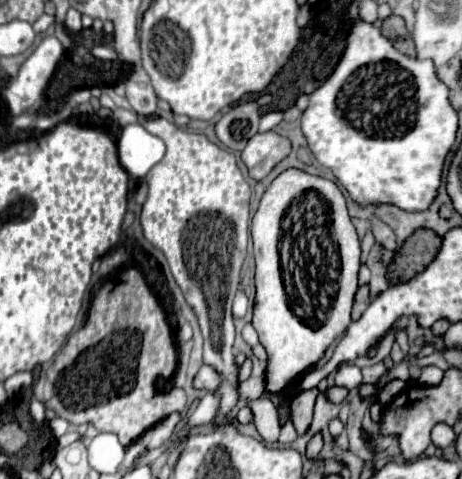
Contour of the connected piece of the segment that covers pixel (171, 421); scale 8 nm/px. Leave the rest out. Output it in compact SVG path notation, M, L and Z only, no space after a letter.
M180 413L168 415L162 423L158 423L156 427L152 427L150 431L144 433L144 437L142 437L144 445L146 445L148 449L154 449L154 447L160 447L162 443L166 443L166 441L172 437L172 433L174 433L176 425L180 423L180 419L182 419Z

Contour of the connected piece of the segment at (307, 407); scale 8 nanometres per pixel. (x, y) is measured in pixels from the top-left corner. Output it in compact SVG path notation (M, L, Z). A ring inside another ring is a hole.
M310 389L310 391L300 391L292 399L290 411L292 411L292 423L294 423L298 435L304 435L312 423L316 397L318 397L318 389Z

